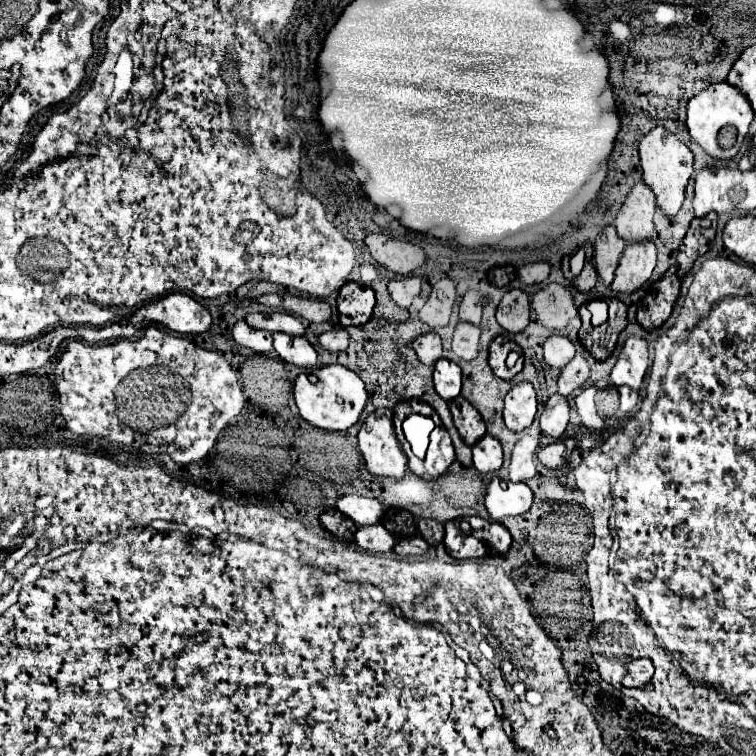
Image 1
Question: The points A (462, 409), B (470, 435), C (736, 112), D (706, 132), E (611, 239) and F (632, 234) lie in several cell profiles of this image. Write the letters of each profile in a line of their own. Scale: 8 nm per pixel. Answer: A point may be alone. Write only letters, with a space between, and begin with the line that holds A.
A B
C D
E
F

